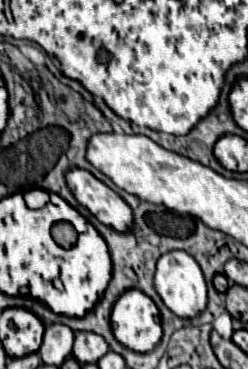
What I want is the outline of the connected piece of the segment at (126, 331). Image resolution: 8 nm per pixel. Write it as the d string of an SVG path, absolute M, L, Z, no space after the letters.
M128 289L112 307L114 337L136 353L148 353L162 337L160 311L140 289Z

